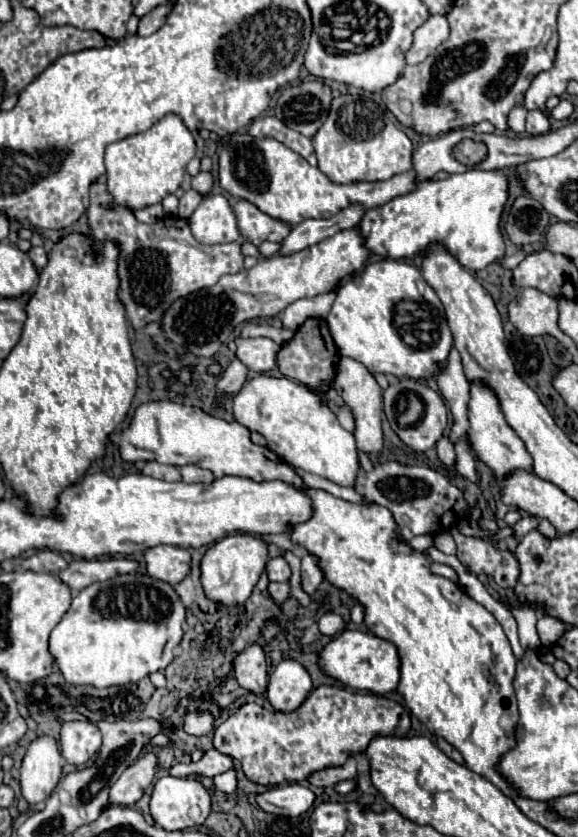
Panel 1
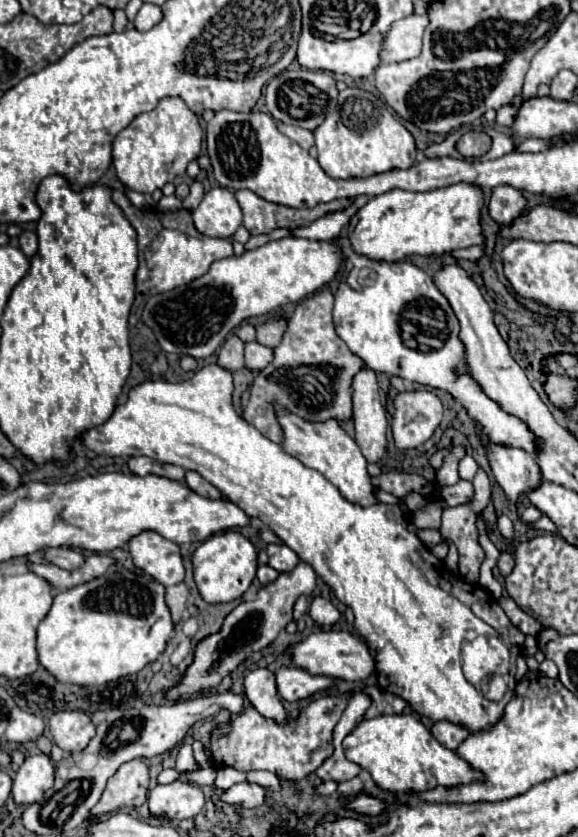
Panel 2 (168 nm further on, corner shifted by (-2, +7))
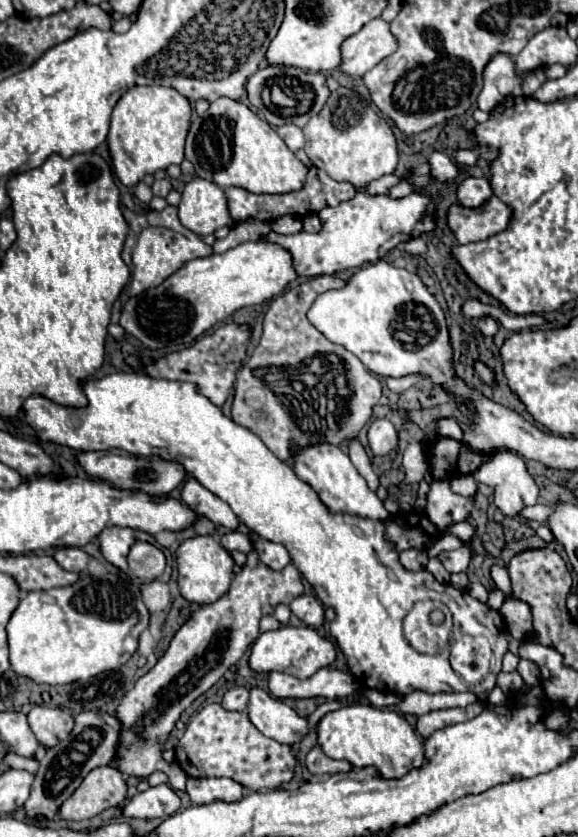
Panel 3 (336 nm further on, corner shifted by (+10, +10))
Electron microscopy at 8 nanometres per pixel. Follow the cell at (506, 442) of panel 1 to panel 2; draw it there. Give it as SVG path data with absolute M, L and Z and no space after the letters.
M489 446L487 458L493 476L509 502L517 502L521 494L527 494L541 484L541 470L535 458L531 454L523 454L523 450Z

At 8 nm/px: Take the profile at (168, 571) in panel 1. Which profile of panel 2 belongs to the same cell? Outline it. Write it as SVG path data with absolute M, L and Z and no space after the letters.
M141 532L127 542L133 564L163 586L179 584L185 578L179 546L157 532Z

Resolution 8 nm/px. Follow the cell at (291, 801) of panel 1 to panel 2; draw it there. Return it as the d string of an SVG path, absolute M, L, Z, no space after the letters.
M239 782L233 784L231 788L223 790L219 796L221 802L231 804L231 806L241 806L241 808L257 808L265 800L265 790L259 784L251 782Z

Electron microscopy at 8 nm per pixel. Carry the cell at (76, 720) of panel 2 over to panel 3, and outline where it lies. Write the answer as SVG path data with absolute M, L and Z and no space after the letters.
M33 707L27 717L37 741L45 747L59 745L75 725L73 717L59 707Z

